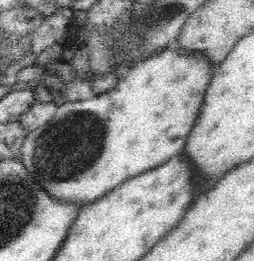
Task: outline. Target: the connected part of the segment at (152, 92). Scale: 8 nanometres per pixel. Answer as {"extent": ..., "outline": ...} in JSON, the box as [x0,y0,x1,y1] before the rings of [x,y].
{"extent":[17,45,213,207],"outline":[[[169,45],[121,73],[117,85],[108,91],[92,99],[60,105],[51,121],[26,135],[17,158],[36,185],[47,191],[53,200],[85,207],[112,192],[125,180],[166,164],[182,151],[192,125],[199,117],[213,71],[199,52],[187,54]]]}

